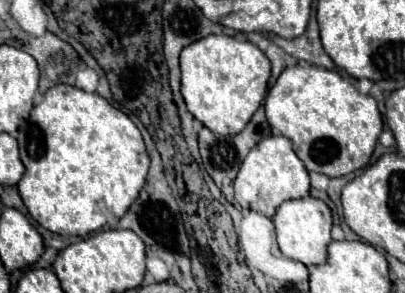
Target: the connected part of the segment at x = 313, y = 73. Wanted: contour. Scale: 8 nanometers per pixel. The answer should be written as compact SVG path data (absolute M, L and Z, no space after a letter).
M290 66L286 68L276 84L270 88L266 102L266 118L274 130L278 130L282 136L292 140L294 152L298 158L306 164L310 172L326 174L326 176L346 176L350 172L356 172L364 168L374 152L374 146L378 142L378 136L382 132L382 120L378 112L378 104L372 96L360 94L350 82L342 80L342 76L336 70L326 70L318 66Z

